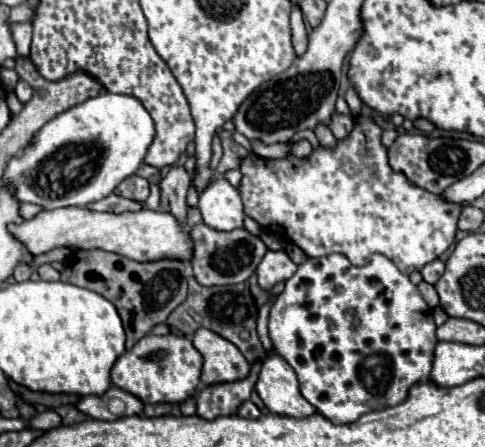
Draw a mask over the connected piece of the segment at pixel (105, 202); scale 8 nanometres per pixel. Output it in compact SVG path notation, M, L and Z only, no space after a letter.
M111 193L109 197L101 199L101 201L95 201L91 205L87 205L89 209L93 211L109 211L109 213L123 213L123 211L141 211L145 209L145 203L141 201L133 201L133 199L125 199L125 197L119 197L115 193Z

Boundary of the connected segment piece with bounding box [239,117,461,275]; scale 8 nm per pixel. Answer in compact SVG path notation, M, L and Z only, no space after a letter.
M357 117L355 119L355 129L349 133L349 137L345 141L337 141L337 147L335 149L325 149L325 147L319 147L317 151L311 153L309 159L297 159L295 155L289 155L287 159L275 159L275 161L269 161L269 159L261 159L261 157L247 157L243 163L241 163L241 173L243 173L243 181L241 181L241 187L239 187L239 193L241 193L241 199L243 199L243 205L245 205L245 213L249 217L253 217L261 227L269 229L269 231L275 231L275 233L283 233L285 237L289 237L291 241L295 241L309 257L325 257L329 253L341 253L341 255L347 255L347 259L353 263L353 265L365 265L369 263L371 255L375 253L381 253L385 255L387 259L391 259L401 273L409 275L413 273L413 269L421 271L427 263L435 261L443 251L447 251L447 247L453 243L455 239L455 231L457 231L457 219L459 219L459 213L461 213L461 205L457 203L447 203L447 201L441 201L437 195L421 189L421 187L415 187L411 185L401 173L395 173L389 163L387 163L387 149L381 145L381 129L365 119L365 117Z

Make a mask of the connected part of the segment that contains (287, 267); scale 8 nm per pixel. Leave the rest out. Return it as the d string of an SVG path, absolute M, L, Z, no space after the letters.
M269 249L257 267L259 285L263 289L271 289L273 285L293 277L295 271L297 271L297 265L289 259L289 255L285 251L271 251Z

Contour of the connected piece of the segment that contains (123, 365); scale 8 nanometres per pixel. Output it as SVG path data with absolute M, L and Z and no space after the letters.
M145 335L135 343L135 347L127 353L123 353L117 363L111 369L111 383L135 397L139 397L143 403L181 403L183 399L191 397L199 385L199 375L201 375L201 355L193 347L191 339L187 337L177 337L177 335Z

